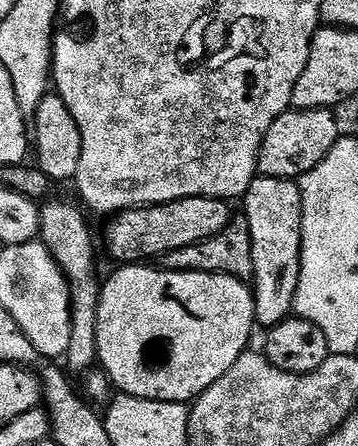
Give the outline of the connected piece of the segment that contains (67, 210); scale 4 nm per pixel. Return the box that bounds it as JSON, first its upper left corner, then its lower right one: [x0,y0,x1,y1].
[38,199,100,373]

